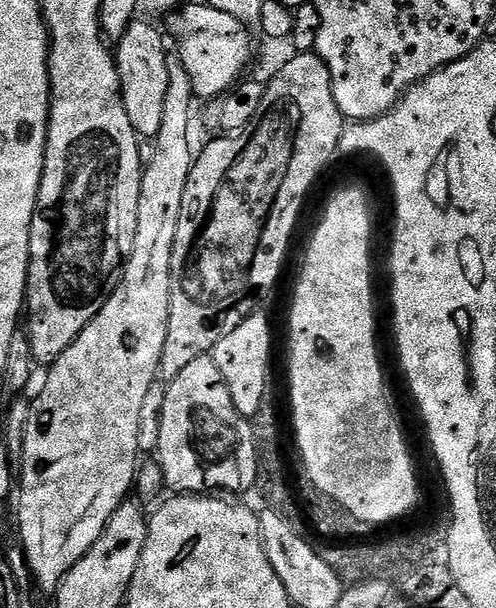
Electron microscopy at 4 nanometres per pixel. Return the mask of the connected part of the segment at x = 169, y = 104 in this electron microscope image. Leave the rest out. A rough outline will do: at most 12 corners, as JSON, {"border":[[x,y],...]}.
{"border":[[168,56],[137,235],[25,423],[19,537],[48,591],[137,481],[193,160]]}

